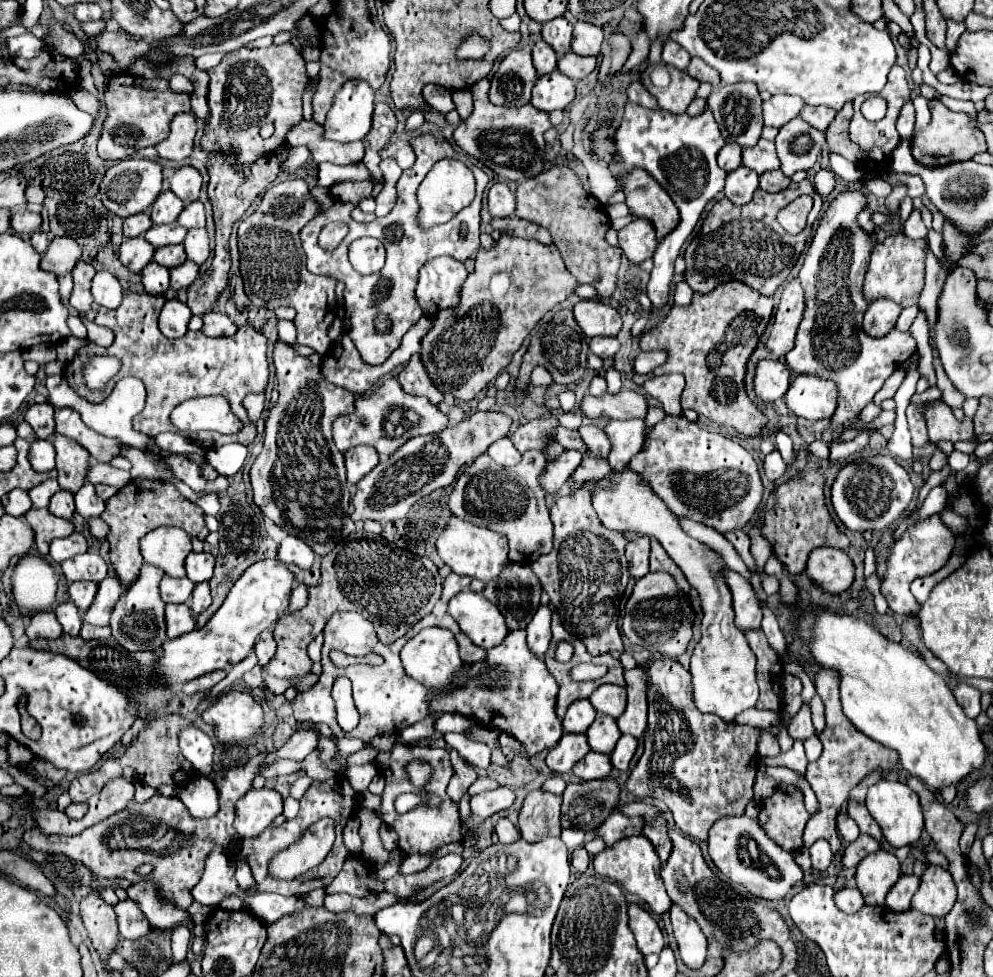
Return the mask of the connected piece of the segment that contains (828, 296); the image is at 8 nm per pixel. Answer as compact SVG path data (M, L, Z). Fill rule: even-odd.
M859 191L841 193L825 211L825 215L817 227L817 233L811 241L811 247L805 253L803 267L799 271L801 287L805 291L805 317L799 325L795 347L785 355L785 363L791 371L817 375L817 377L833 381L837 385L839 403L831 417L833 427L841 427L845 423L855 421L861 415L861 411L865 409L865 405L873 399L873 395L883 387L885 379L899 367L899 359L909 359L917 351L915 339L911 337L911 333L901 333L897 329L891 329L885 337L877 339L877 337L869 337L861 327L863 313L865 313L863 279L867 273L871 247L875 243L875 235L861 233L861 229L857 225L857 215L863 211L865 203L867 203L867 199Z

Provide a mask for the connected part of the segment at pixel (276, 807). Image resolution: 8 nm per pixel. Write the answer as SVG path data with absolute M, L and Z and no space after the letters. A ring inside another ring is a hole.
M251 789L235 805L235 829L243 839L253 839L281 813L283 797L275 789Z

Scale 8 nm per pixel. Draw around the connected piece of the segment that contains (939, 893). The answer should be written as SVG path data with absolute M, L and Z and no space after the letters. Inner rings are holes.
M929 865L921 875L921 887L913 895L911 907L929 913L931 917L945 917L957 899L957 887L951 873L939 865Z

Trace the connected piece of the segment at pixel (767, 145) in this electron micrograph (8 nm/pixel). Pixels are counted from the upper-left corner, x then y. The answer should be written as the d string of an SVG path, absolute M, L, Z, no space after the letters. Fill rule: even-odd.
M759 139L757 145L743 149L743 165L761 173L769 169L779 169L780 160L775 153L775 143L767 139Z

